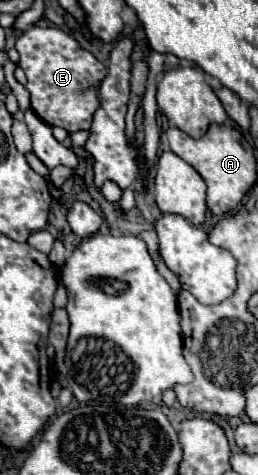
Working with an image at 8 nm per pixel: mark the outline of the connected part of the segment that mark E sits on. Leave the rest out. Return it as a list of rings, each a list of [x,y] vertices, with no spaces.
[[[32,26],[16,40],[16,50],[20,54],[18,66],[24,70],[30,92],[32,110],[50,126],[60,126],[64,130],[78,132],[90,128],[90,118],[98,108],[98,98],[94,98],[94,86],[106,76],[106,66],[88,50],[84,50],[72,34],[58,26]]]

